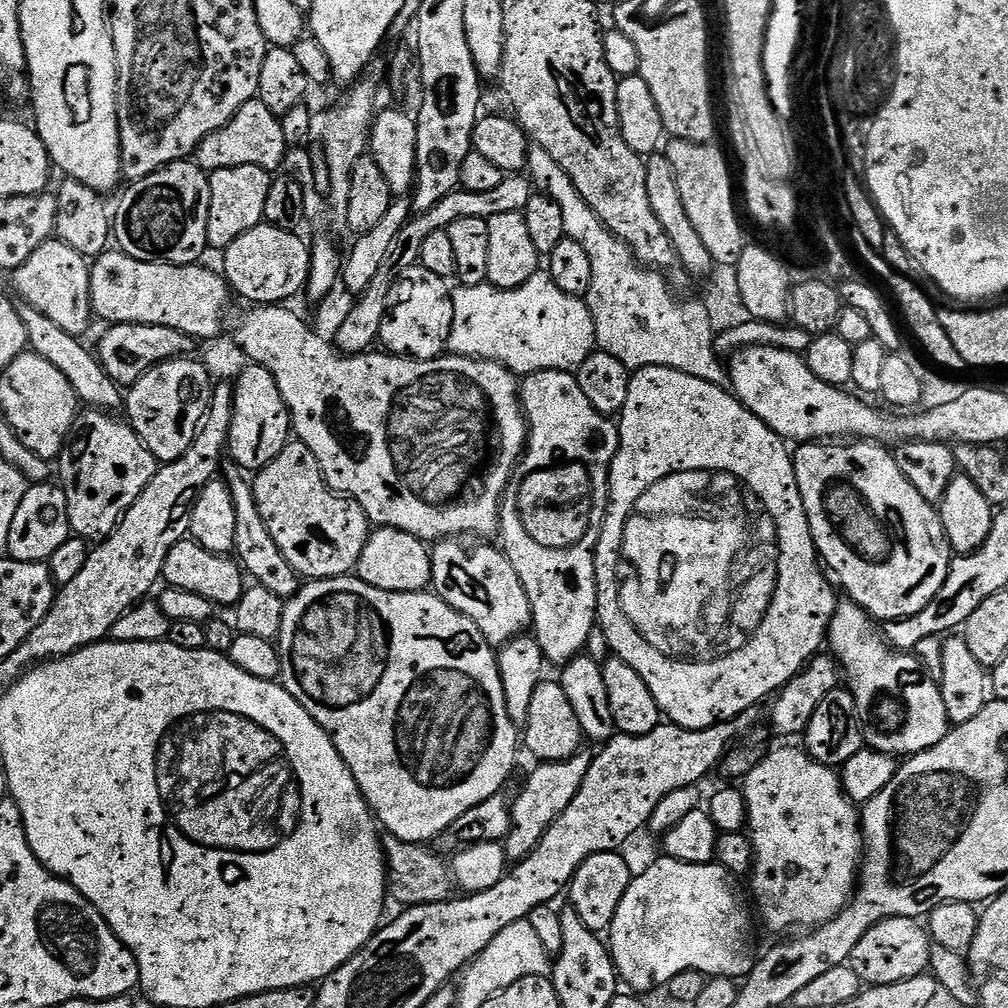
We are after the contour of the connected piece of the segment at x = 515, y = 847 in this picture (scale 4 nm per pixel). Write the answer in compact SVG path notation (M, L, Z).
M587 750L576 752L569 760L559 760L558 762L540 762L536 769L528 776L528 781L524 784L524 789L512 803L512 828L508 831L506 841L506 851L509 861L519 862L525 860L542 842L546 830L574 802L574 794L582 790L582 782L586 782L586 770L590 770L593 753Z

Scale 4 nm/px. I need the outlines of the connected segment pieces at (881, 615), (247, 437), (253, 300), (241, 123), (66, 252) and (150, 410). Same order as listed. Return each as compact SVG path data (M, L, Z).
M858 440L855 442L809 442L799 445L795 449L794 459L796 461L796 477L798 478L798 490L802 490L802 502L806 506L806 514L810 518L810 530L814 534L816 548L820 551L821 561L830 569L831 575L838 581L839 587L849 592L851 603L860 605L869 616L880 622L891 622L893 620L904 620L908 616L918 614L942 590L946 582L946 574L950 570L954 559L952 548L946 538L946 530L940 521L939 511L934 504L927 501L911 485L910 479L902 474L898 462L893 453L885 445L871 440Z
M249 363L234 382L232 398L234 414L228 452L231 459L244 469L245 473L255 474L266 467L270 461L282 454L284 447L290 442L292 432L292 416L288 413L286 402L278 390L278 382L274 382L274 374L260 364Z
M267 222L246 230L242 238L238 238L222 252L222 275L229 289L235 295L237 292L242 299L249 300L247 303L252 306L283 305L291 296L303 293L308 283L312 253L309 245L303 244L300 238L297 233L275 228Z
M257 98L246 102L246 106L242 106L242 110L238 110L238 114L234 114L234 118L230 118L230 122L226 122L226 126L214 130L214 134L202 138L202 142L195 150L194 160L195 163L199 164L200 167L209 174L217 172L218 170L233 168L234 166L258 166L259 168L264 168L269 174L272 174L280 170L275 170L275 168L283 166L284 155L286 155L287 152L290 152L290 145L286 142L286 138L282 132L280 117L274 115L274 113Z
M58 239L48 240L22 266L11 273L10 280L16 287L15 295L23 303L34 306L46 318L50 318L57 326L62 326L66 334L83 337L88 323L94 320L92 299L90 298L90 264L78 250L70 250L66 242Z
M177 358L167 360L145 372L138 378L138 382L131 385L126 392L126 415L127 423L140 435L140 440L156 455L161 465L174 462L190 450L190 446L196 441L196 434L200 431L204 416L212 406L212 394L214 391L214 379L207 372L206 366L199 359Z

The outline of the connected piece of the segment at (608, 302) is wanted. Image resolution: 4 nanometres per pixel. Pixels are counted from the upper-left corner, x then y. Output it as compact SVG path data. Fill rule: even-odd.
M533 147L528 154L527 171L530 179L543 195L554 198L562 210L562 224L565 237L580 246L590 254L592 281L586 297L590 314L596 327L596 348L606 354L614 354L618 362L622 362L629 370L645 368L646 366L670 366L674 370L682 370L682 374L694 374L694 378L702 378L702 382L710 382L722 389L729 387L728 369L722 363L721 357L713 344L714 333L706 306L699 299L676 301L672 288L663 280L659 271L653 270L637 260L636 256L624 241L619 240L594 214L592 207L585 202L582 194L574 186L574 182L562 170L545 148Z

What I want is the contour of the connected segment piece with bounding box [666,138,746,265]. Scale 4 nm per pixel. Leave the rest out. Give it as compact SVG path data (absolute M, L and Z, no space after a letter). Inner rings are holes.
M669 139L666 144L666 155L670 158L670 166L674 166L674 178L678 178L678 190L682 190L682 202L686 202L686 214L690 214L690 222L694 222L694 226L698 229L698 234L702 238L702 242L706 242L706 250L710 250L713 261L715 263L737 264L742 258L742 250L746 246L744 240L744 228L740 225L740 216L736 213L736 200L732 197L732 176L728 173L728 160L724 157L724 152L720 148L715 148L715 143L699 144L698 142L690 142L689 140Z

